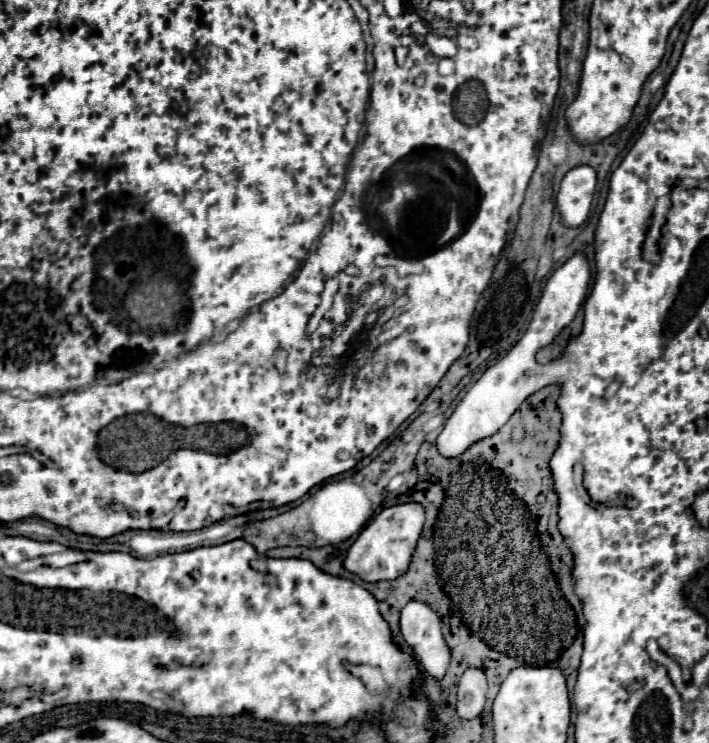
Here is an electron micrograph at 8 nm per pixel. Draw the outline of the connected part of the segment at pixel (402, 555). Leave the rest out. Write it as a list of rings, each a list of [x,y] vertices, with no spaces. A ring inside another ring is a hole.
[[[404,503],[384,509],[362,529],[360,537],[352,543],[352,547],[346,553],[344,567],[369,583],[395,579],[408,570],[414,545],[422,533],[422,525],[424,509],[418,503]]]

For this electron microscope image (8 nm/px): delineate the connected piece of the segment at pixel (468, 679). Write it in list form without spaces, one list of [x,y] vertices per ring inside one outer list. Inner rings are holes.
[[[470,667],[464,671],[458,683],[458,703],[456,711],[462,719],[474,719],[482,713],[486,703],[486,675]]]

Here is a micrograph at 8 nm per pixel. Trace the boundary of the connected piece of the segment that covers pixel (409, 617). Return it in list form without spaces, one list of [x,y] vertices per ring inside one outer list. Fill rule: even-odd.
[[[408,603],[400,615],[400,631],[402,637],[406,641],[406,645],[412,649],[414,659],[418,661],[418,665],[422,667],[424,675],[440,681],[448,667],[450,667],[450,649],[442,637],[442,629],[440,629],[440,617],[438,613],[434,613],[428,605],[424,603]]]

